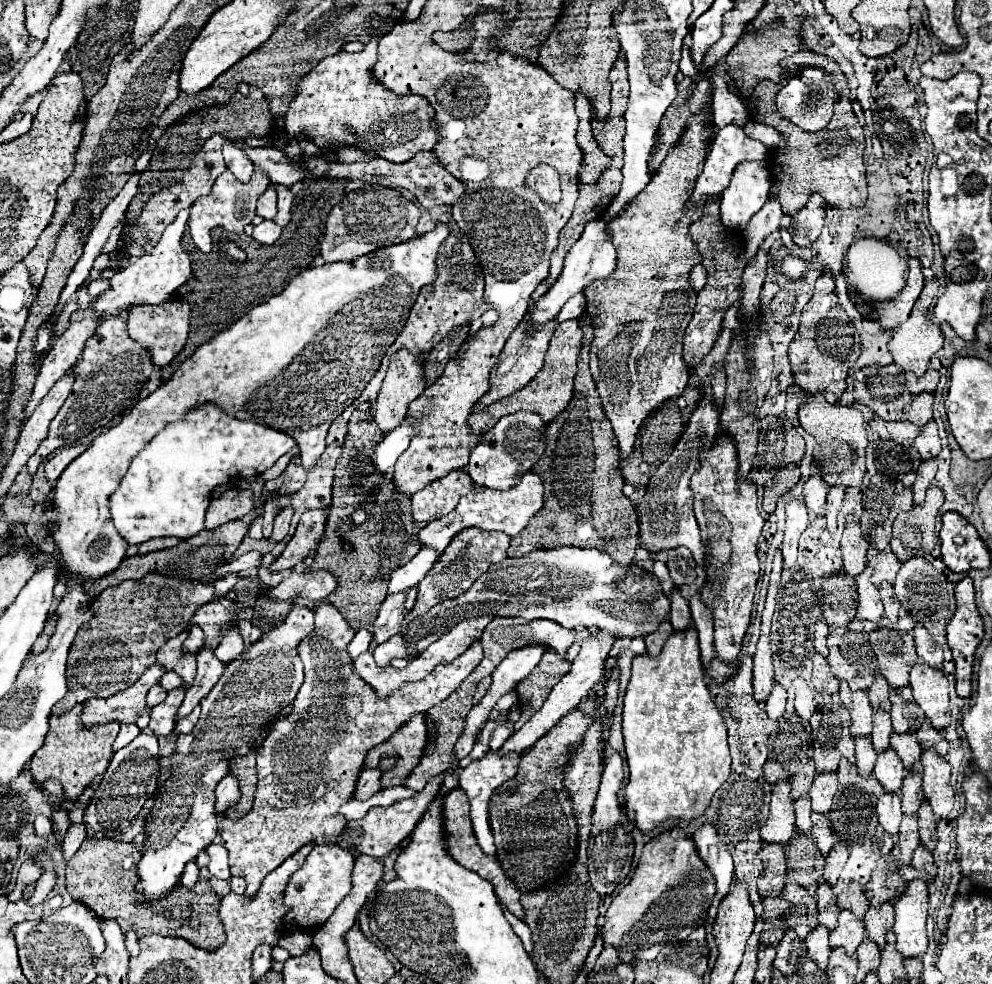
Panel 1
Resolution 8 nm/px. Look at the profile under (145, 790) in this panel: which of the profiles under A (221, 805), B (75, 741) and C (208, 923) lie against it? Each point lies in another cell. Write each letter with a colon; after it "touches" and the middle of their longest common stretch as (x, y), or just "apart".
A: apart
B: touches (107, 767)
C: touches (99, 835)

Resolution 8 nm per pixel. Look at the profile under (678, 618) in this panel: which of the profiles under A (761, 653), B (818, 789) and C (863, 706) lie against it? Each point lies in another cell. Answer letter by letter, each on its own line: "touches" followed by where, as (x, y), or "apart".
A: apart
B: apart
C: apart

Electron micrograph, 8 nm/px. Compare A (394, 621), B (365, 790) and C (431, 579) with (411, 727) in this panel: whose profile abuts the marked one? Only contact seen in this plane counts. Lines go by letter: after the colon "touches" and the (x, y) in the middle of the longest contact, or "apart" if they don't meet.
A: apart
B: touches (380, 780)
C: apart

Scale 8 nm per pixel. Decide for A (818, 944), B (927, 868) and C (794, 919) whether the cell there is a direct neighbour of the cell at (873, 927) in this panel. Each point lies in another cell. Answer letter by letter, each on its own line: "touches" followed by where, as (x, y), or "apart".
A: apart
B: apart
C: apart

